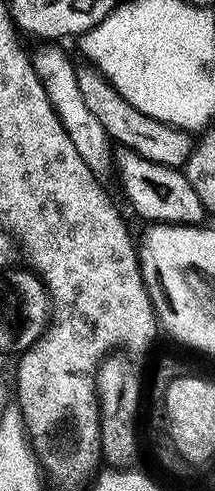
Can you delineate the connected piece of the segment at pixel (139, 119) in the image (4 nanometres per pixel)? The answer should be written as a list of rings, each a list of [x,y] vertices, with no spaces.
[[[94,65],[80,66],[77,70],[77,85],[81,88],[81,97],[85,101],[85,109],[90,118],[99,122],[99,127],[111,139],[119,142],[120,148],[137,153],[143,159],[153,161],[157,165],[182,168],[191,156],[193,135],[190,131],[180,131],[169,123],[162,123],[145,113],[138,111],[117,88],[104,79]]]

